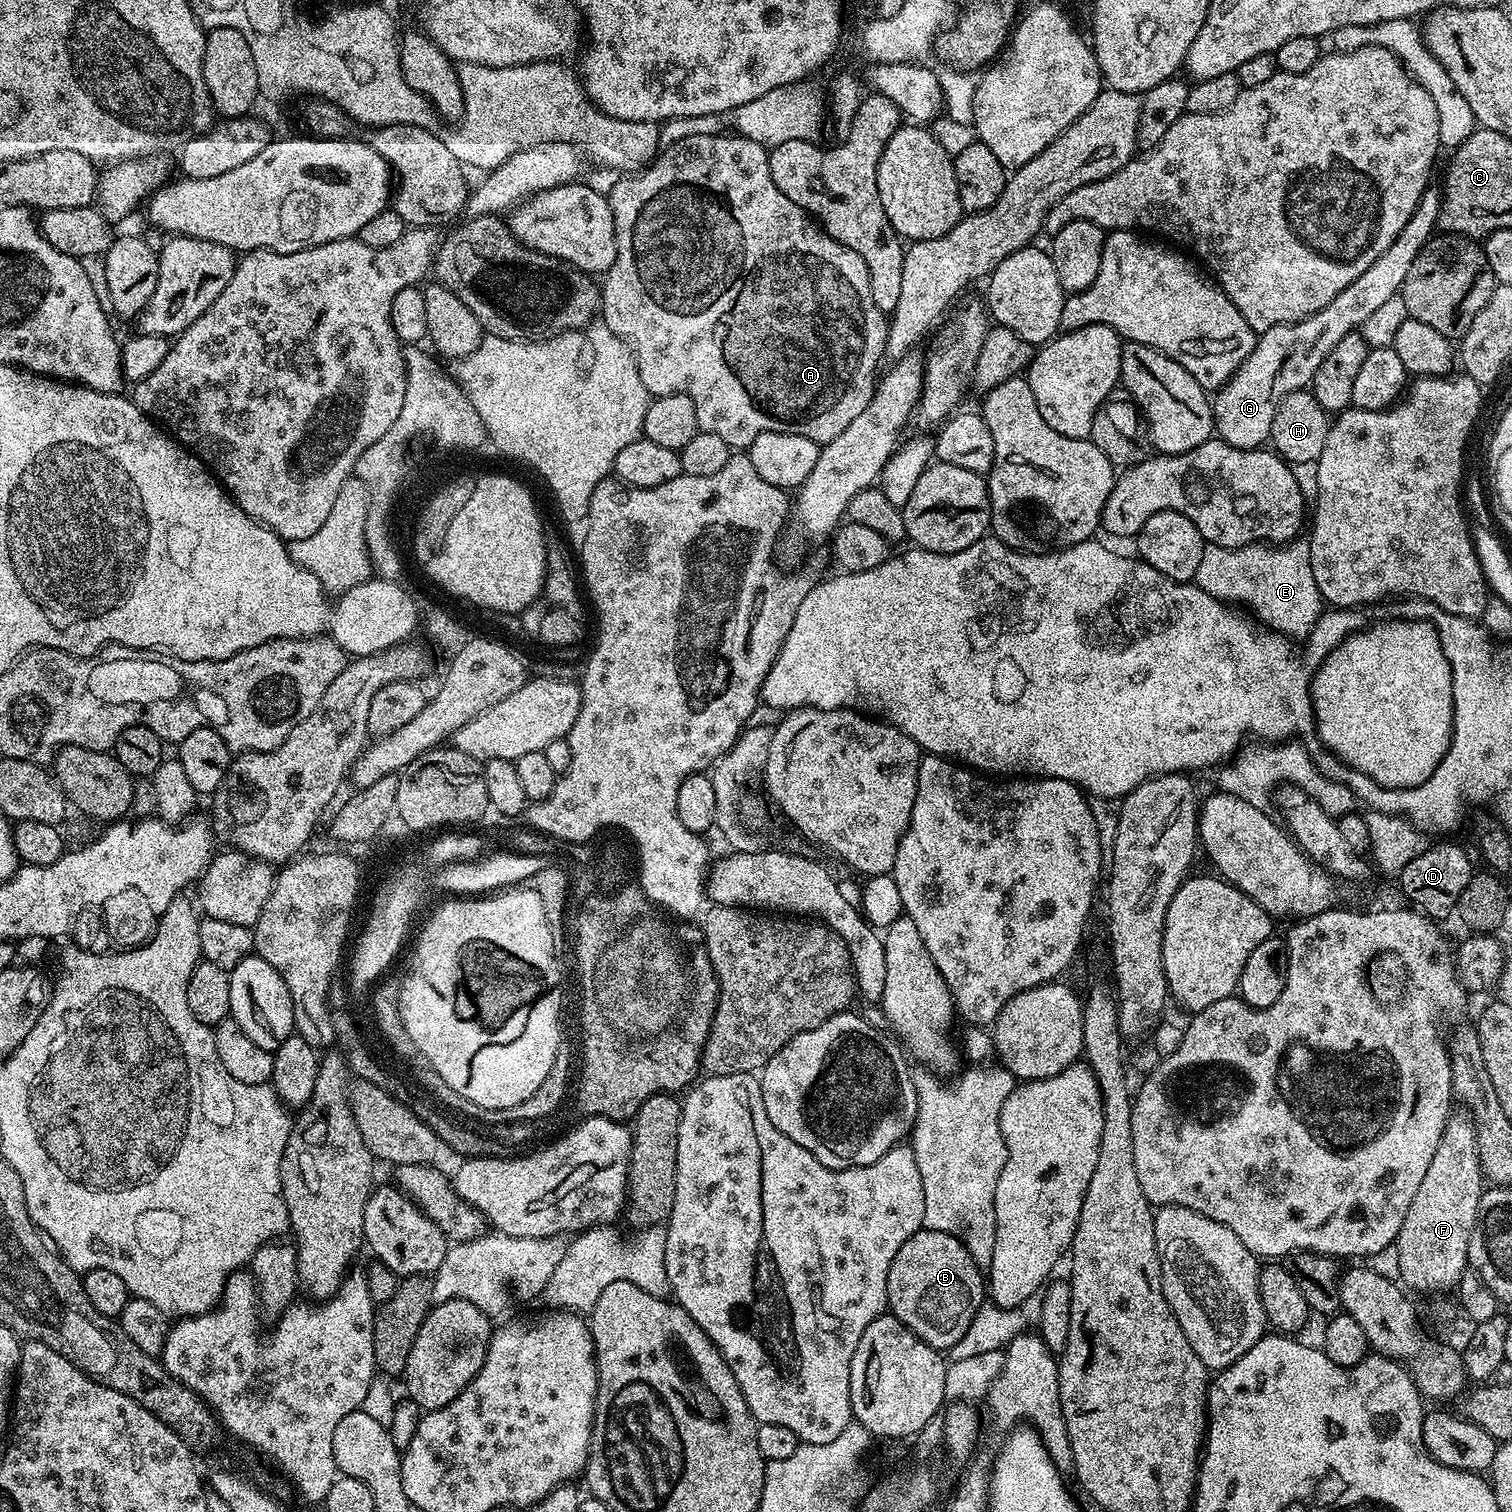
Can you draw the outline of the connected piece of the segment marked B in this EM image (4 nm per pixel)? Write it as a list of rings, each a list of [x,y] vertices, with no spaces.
[[[921,1228],[894,1254],[888,1275],[887,1311],[897,1316],[922,1342],[946,1350],[966,1334],[966,1326],[986,1300],[986,1276],[959,1236]]]

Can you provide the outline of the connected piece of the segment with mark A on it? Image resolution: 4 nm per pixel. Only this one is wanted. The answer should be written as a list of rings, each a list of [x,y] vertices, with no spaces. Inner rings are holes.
[[[721,134],[682,138],[682,142],[667,145],[651,164],[631,178],[620,178],[612,192],[607,193],[608,205],[614,214],[616,257],[610,270],[602,276],[602,323],[627,344],[649,397],[686,394],[690,402],[694,402],[700,431],[718,434],[732,450],[747,450],[759,432],[802,434],[802,438],[810,438],[821,446],[838,438],[838,434],[866,410],[874,394],[888,337],[889,317],[874,306],[866,262],[854,254],[854,250],[827,236],[808,213],[774,186],[768,154],[769,149],[749,136]]]

